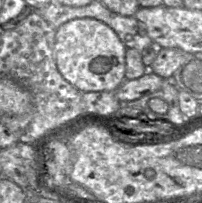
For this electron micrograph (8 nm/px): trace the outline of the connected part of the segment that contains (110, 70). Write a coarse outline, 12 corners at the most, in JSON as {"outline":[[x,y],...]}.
{"outline":[[94,18],[56,29],[54,58],[82,93],[116,91],[126,47]]}

